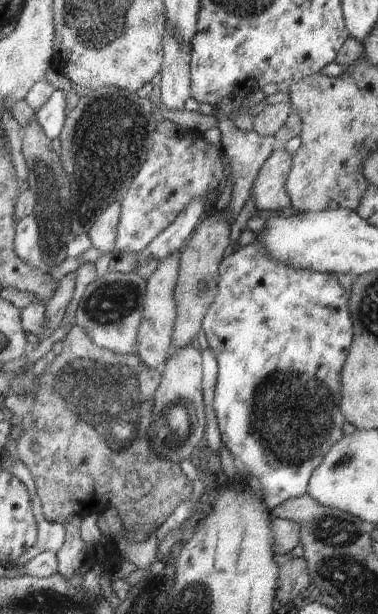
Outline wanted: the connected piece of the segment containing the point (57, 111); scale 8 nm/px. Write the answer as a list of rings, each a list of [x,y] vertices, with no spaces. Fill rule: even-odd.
[[[54,90],[50,100],[35,112],[36,120],[42,132],[50,141],[60,137],[64,122],[66,121],[66,98],[62,90]]]

